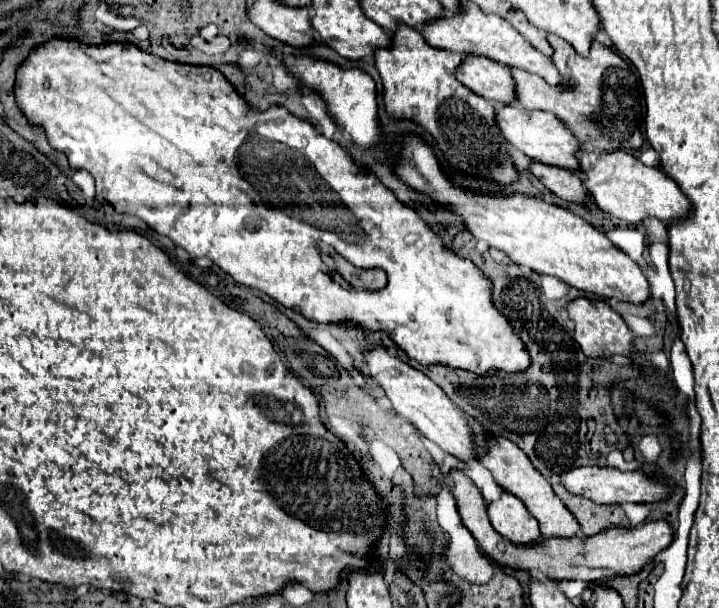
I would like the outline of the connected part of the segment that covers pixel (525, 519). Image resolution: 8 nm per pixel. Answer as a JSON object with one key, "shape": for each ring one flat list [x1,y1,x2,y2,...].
{"shape":[[502,490,498,500,488,502,488,516,494,530,502,536,508,536,508,540,516,544,528,544,540,538,538,522,534,516,530,516,522,500,506,490]]}

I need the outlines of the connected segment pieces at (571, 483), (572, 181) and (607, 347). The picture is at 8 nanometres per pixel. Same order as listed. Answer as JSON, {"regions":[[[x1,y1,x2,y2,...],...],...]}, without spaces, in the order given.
{"regions":[[[584,466,584,468,574,468,568,472,562,472,560,476,560,484,578,496,584,496,592,502,598,504,624,504,624,502,658,502,662,498,668,496,666,488,652,482,650,478,646,478,642,472,620,472,614,468,600,468,600,466]],[[530,162,528,170,558,198,568,200,568,202,584,202,586,200,586,190,582,188,582,180,578,174,560,168,560,166,550,166,542,162]],[[580,296,572,302,568,302,566,312,568,312,568,318,574,322,574,338,580,344,582,352,586,352,586,356,600,358,600,356,608,356,608,354,622,354,622,356,632,354,630,342,634,340,634,336,630,334,628,326,620,318,620,314,616,314,606,302]]]}

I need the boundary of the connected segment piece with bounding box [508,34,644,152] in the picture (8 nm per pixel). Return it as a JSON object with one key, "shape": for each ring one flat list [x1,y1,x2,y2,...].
{"shape":[[546,34,546,38,554,48,550,60,560,74,568,76,568,84,552,86,542,76,508,66,516,84,514,104,526,110,552,112,566,128,570,128,570,132,586,150,638,150,642,144,644,96,638,90,636,70,632,70,616,50,604,46,598,40,592,42,590,56,582,58,560,36]]}

